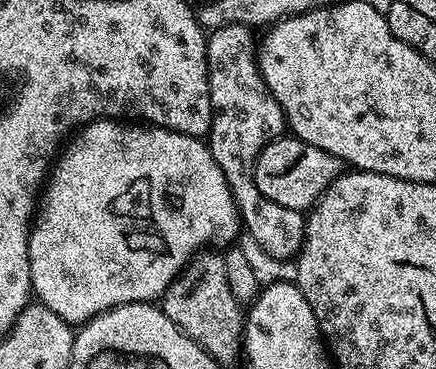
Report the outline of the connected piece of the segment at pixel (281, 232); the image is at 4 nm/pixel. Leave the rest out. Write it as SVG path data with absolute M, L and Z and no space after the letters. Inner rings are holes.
M225 25L207 35L207 72L209 73L209 97L211 98L211 130L205 136L205 142L211 148L211 156L213 161L217 161L217 165L221 165L221 173L225 173L225 181L229 185L229 189L233 193L233 201L239 210L239 218L242 226L245 228L246 234L253 237L253 241L257 241L257 245L261 245L261 249L265 249L265 253L269 253L269 257L277 257L278 259L294 260L298 256L299 250L303 248L303 224L305 222L304 212L294 211L293 209L285 209L285 205L277 205L273 201L269 201L261 193L261 189L257 189L255 184L255 162L259 156L259 151L265 149L265 145L269 145L273 140L280 138L284 134L287 127L287 119L283 116L281 105L277 105L277 101L273 97L273 93L269 93L269 89L265 85L265 81L261 77L257 66L257 39L252 28L245 25Z

